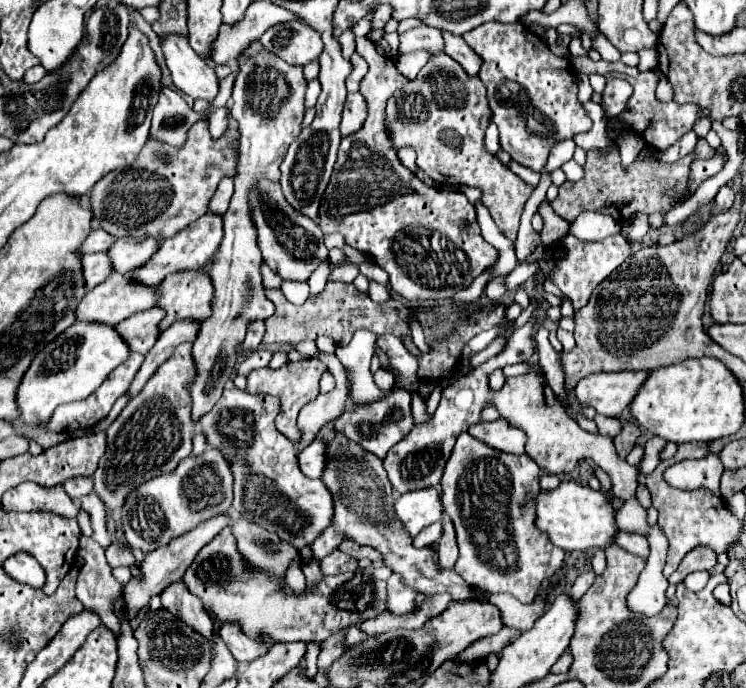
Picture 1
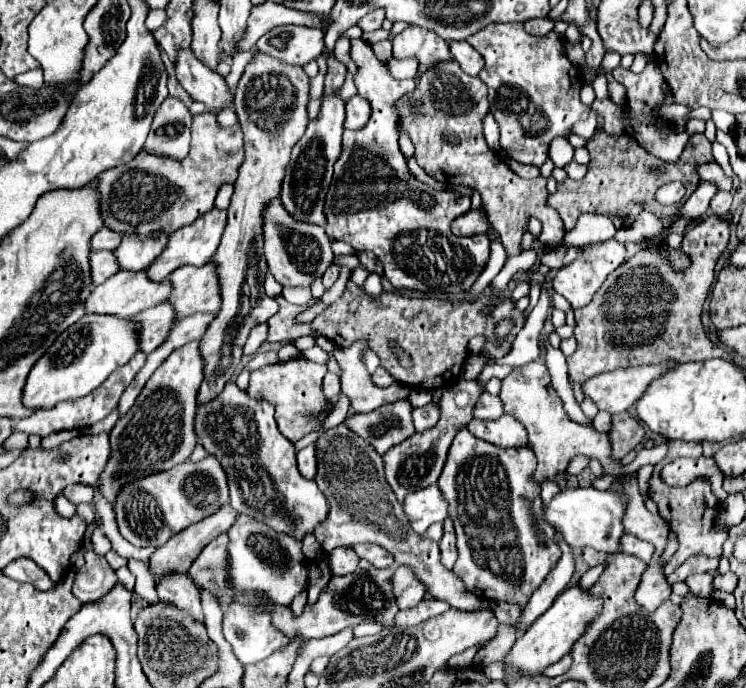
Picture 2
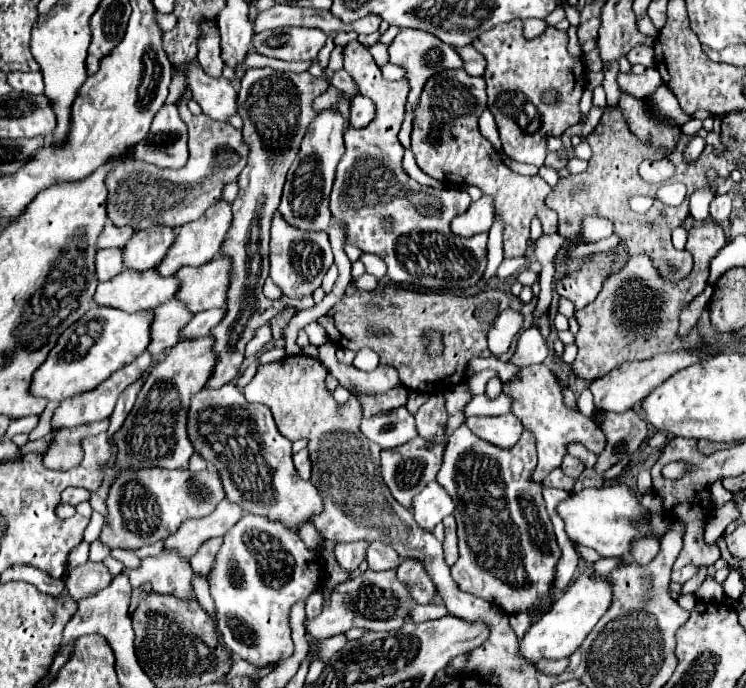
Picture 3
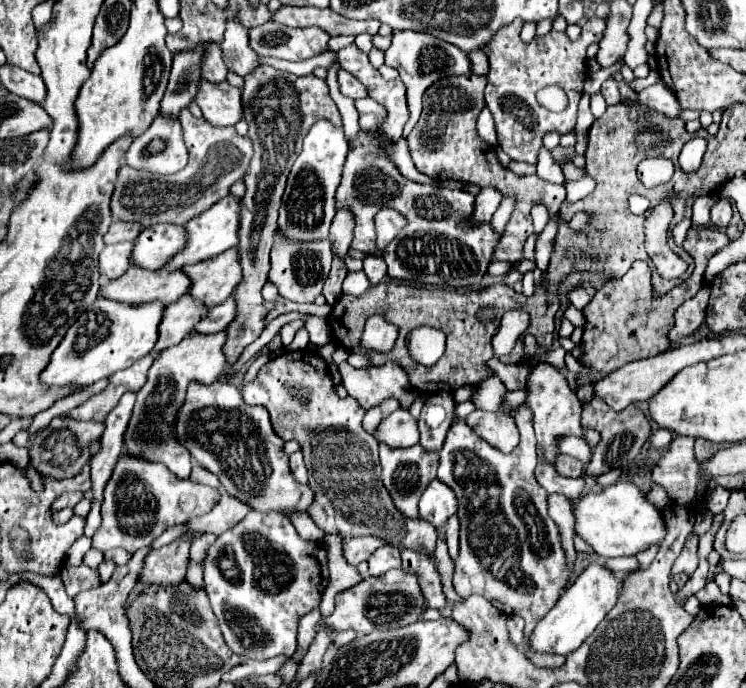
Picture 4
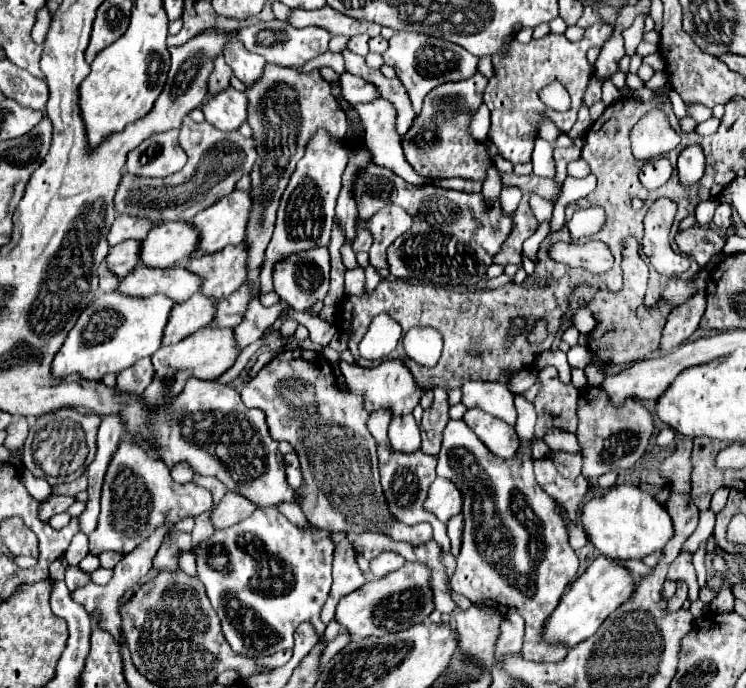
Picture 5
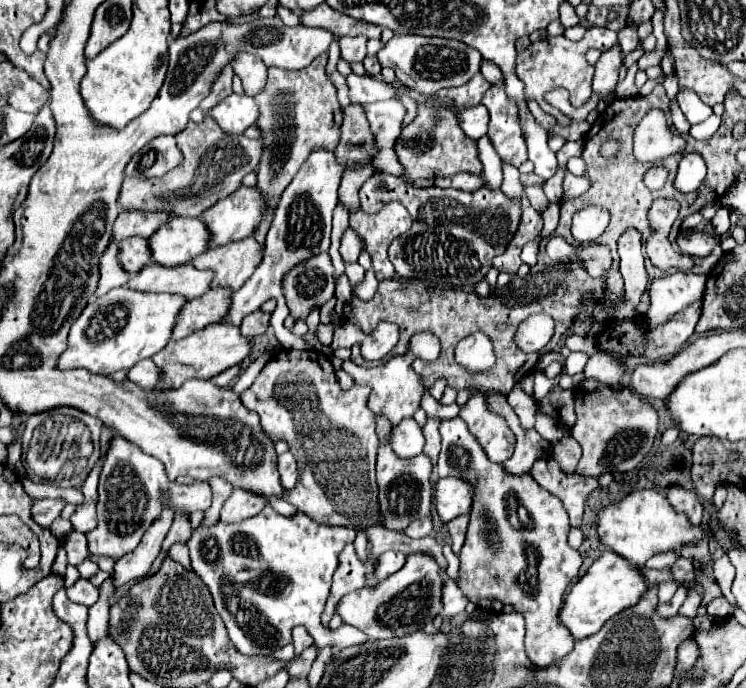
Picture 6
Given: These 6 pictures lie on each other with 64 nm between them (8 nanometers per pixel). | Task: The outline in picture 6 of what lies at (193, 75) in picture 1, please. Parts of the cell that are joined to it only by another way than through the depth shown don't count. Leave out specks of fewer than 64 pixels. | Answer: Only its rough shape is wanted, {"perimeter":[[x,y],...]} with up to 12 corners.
{"perimeter":[[230,94],[210,116],[226,134],[258,122],[254,98]]}

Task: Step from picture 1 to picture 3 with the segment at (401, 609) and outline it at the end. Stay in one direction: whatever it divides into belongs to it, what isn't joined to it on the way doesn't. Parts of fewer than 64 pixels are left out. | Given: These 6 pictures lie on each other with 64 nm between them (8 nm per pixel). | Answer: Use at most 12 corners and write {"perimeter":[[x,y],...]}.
{"perimeter":[[404,558],[396,572],[414,604],[432,604],[438,590],[420,560]]}

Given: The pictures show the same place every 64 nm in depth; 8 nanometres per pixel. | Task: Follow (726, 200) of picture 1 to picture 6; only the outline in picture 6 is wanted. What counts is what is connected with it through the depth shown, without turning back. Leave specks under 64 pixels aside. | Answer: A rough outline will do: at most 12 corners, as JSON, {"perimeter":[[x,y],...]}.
{"perimeter":[[720,208],[712,218],[714,234],[724,236],[730,230],[730,212]]}

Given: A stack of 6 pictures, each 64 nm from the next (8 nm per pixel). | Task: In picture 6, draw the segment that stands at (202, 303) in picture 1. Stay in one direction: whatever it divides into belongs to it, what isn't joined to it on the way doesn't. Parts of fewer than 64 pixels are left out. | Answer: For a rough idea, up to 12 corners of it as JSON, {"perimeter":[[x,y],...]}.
{"perimeter":[[256,238],[210,246],[192,260],[238,290],[262,262]]}

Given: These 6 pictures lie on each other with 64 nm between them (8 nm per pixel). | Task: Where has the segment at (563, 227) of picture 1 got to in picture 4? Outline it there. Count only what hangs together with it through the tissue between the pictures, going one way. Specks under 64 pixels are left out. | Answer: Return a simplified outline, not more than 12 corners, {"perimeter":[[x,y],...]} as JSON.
{"perimeter":[[486,76],[430,86],[408,136],[430,178],[516,196],[494,260],[516,264],[530,208],[552,218],[562,184],[516,176],[476,134]]}

